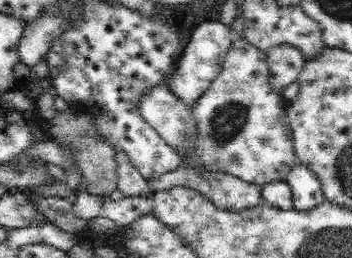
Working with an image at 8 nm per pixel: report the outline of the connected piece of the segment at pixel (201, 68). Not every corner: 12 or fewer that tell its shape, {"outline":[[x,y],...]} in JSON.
{"outline":[[201,22],[166,83],[192,107],[219,73],[229,25]]}

